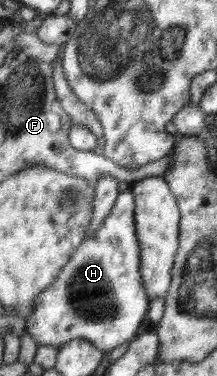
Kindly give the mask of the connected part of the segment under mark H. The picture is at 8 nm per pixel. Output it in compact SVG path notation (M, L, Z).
M124 186L106 220L94 235L83 239L50 287L36 297L34 311L26 317L25 324L38 345L59 348L74 339L85 339L108 352L141 333L150 299L140 273L134 208L134 195Z

